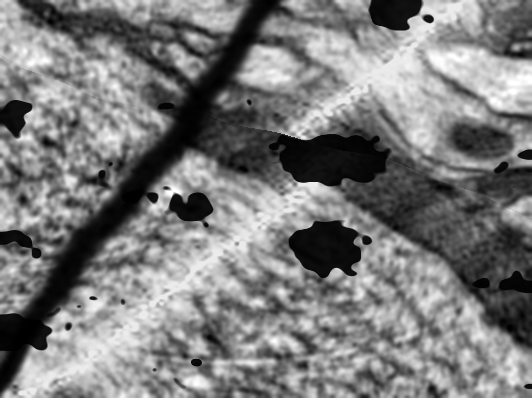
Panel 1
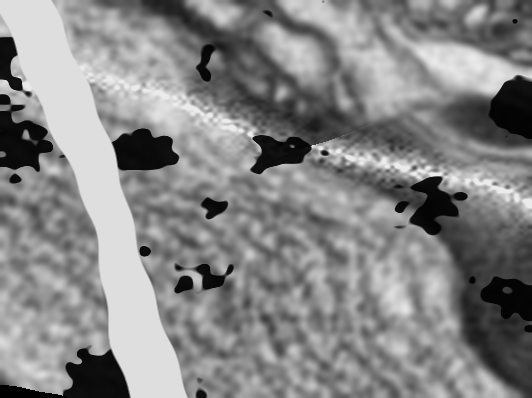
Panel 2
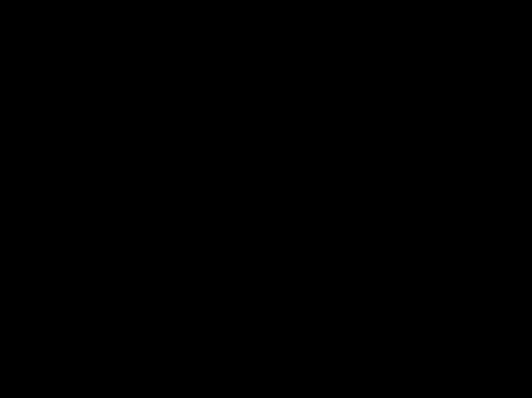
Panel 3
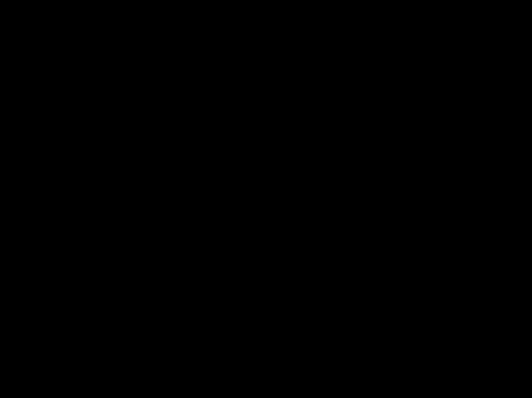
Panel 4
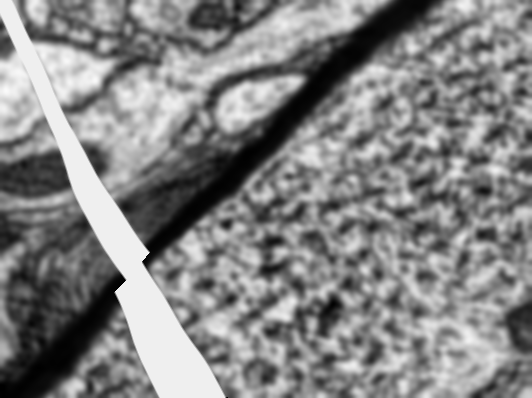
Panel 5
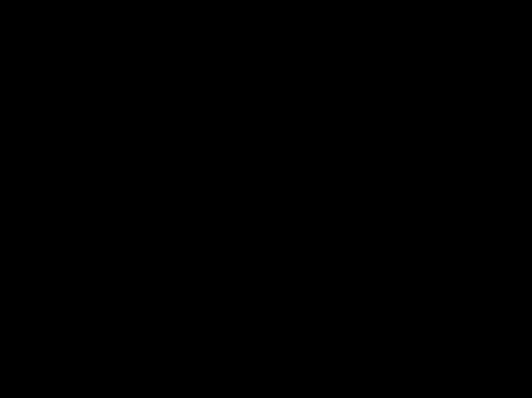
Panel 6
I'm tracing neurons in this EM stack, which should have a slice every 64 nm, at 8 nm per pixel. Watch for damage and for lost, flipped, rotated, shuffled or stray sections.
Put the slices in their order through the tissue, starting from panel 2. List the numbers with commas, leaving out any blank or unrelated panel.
2, 5, 1

